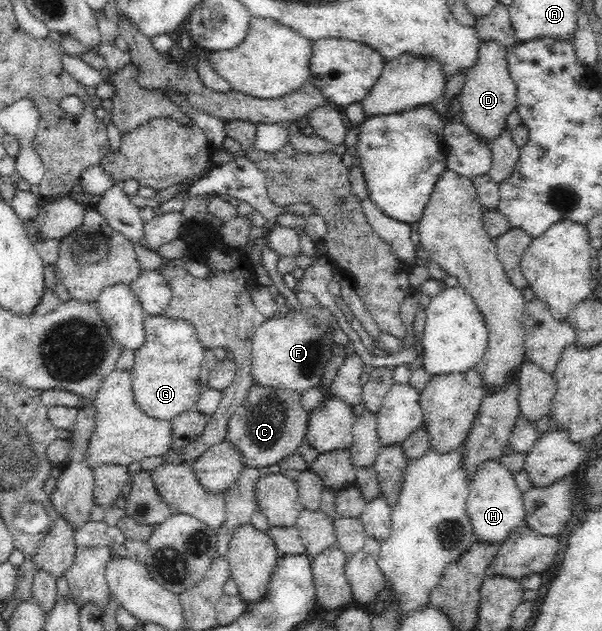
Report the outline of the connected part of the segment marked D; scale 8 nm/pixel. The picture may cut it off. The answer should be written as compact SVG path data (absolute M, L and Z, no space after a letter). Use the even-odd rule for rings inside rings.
M480 40L478 56L472 68L466 73L465 83L460 91L465 126L487 141L491 141L506 127L507 116L517 107L517 86L511 78L507 53L507 46L503 46L497 40Z

